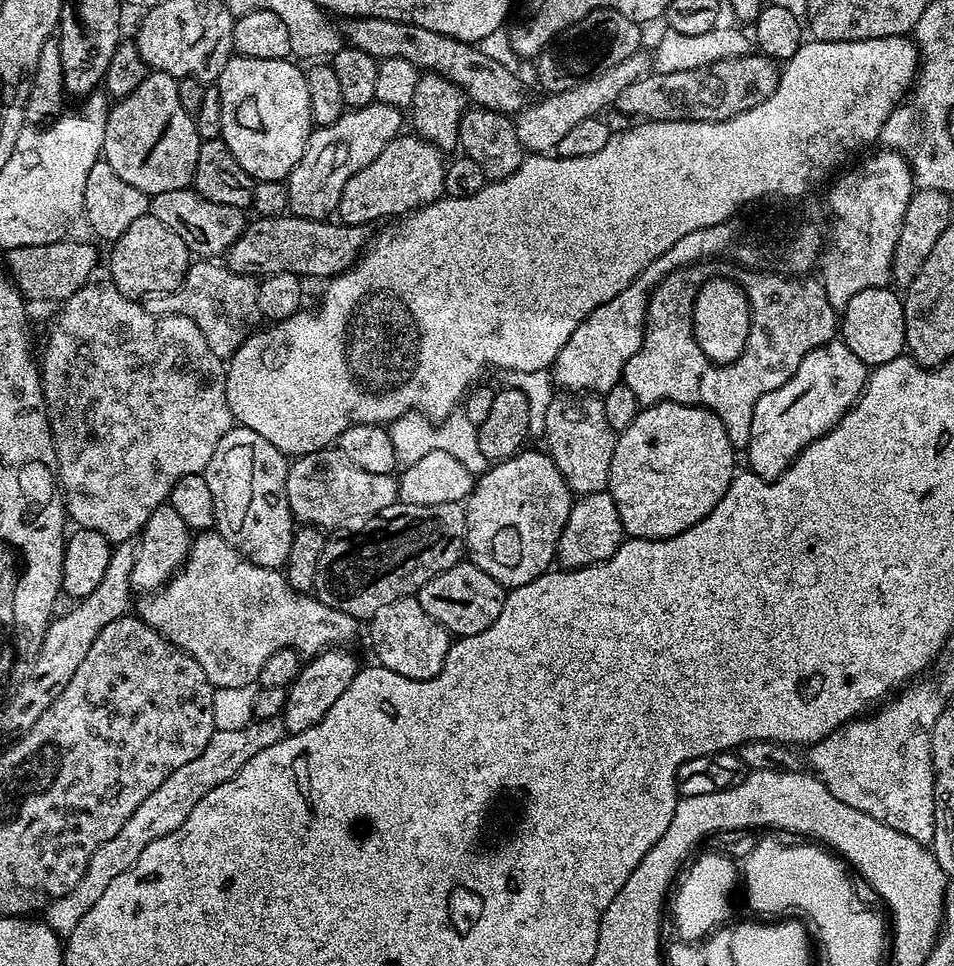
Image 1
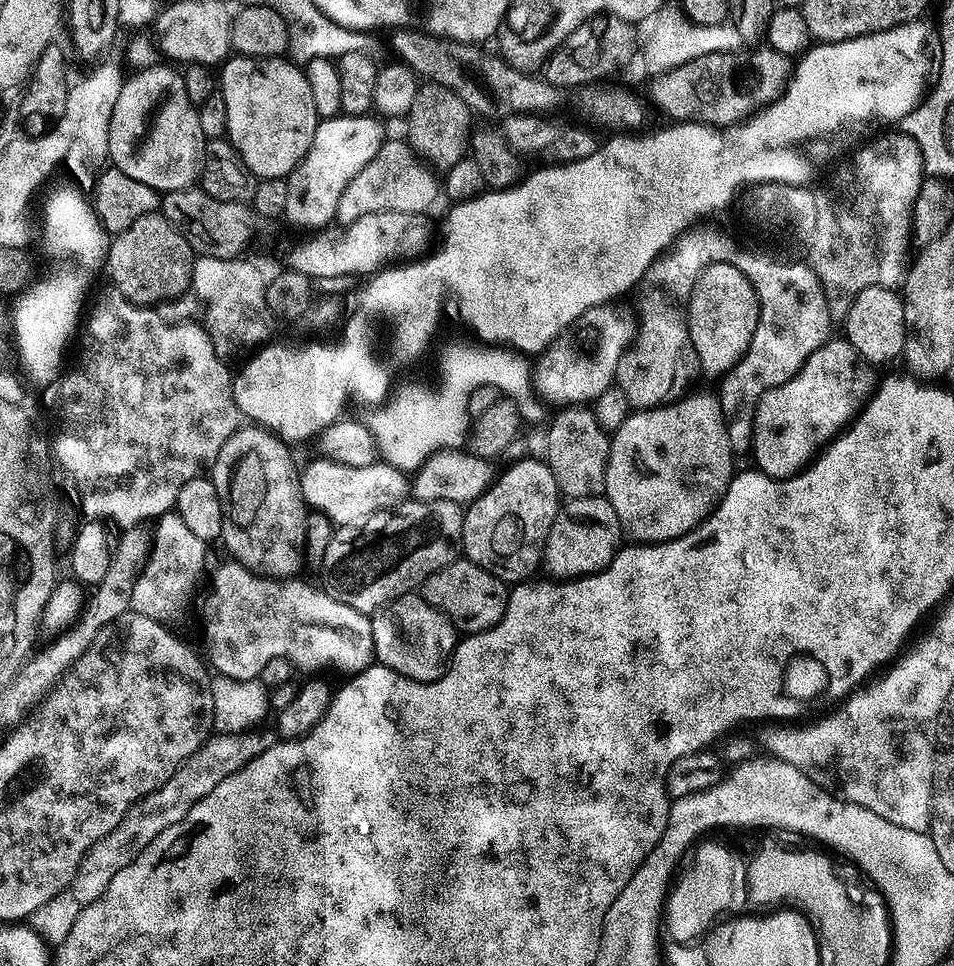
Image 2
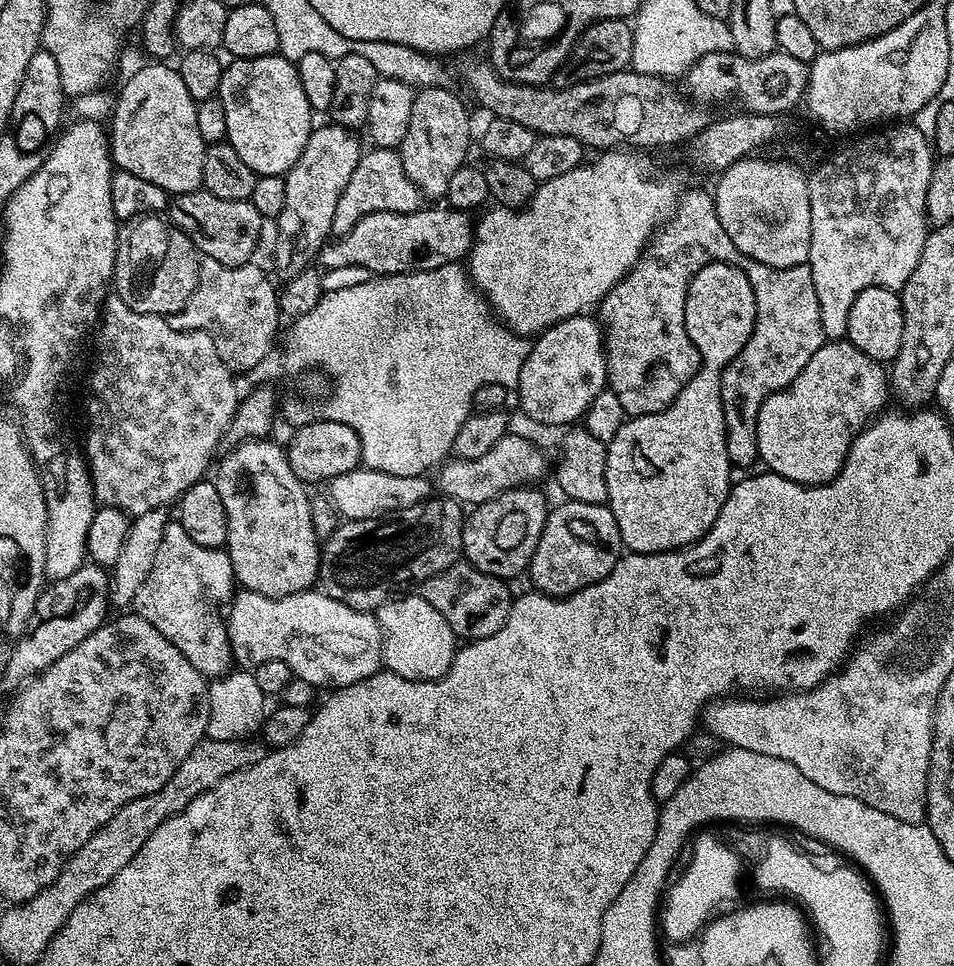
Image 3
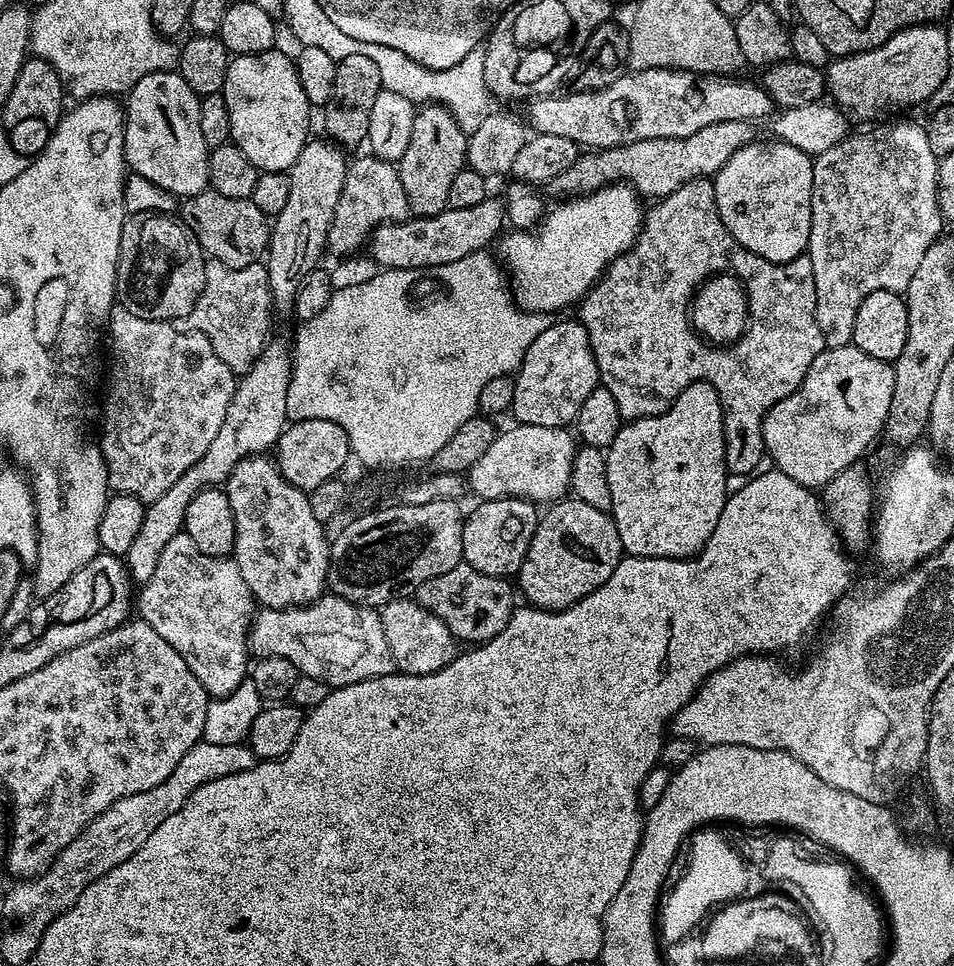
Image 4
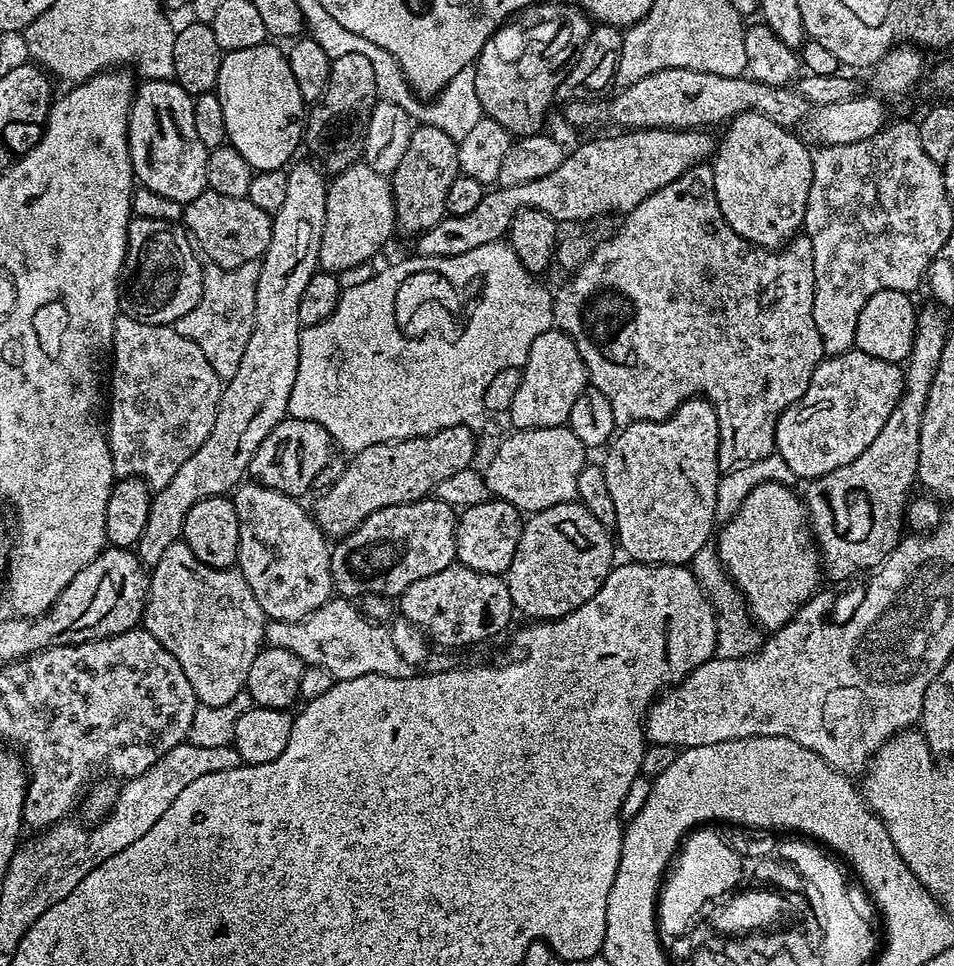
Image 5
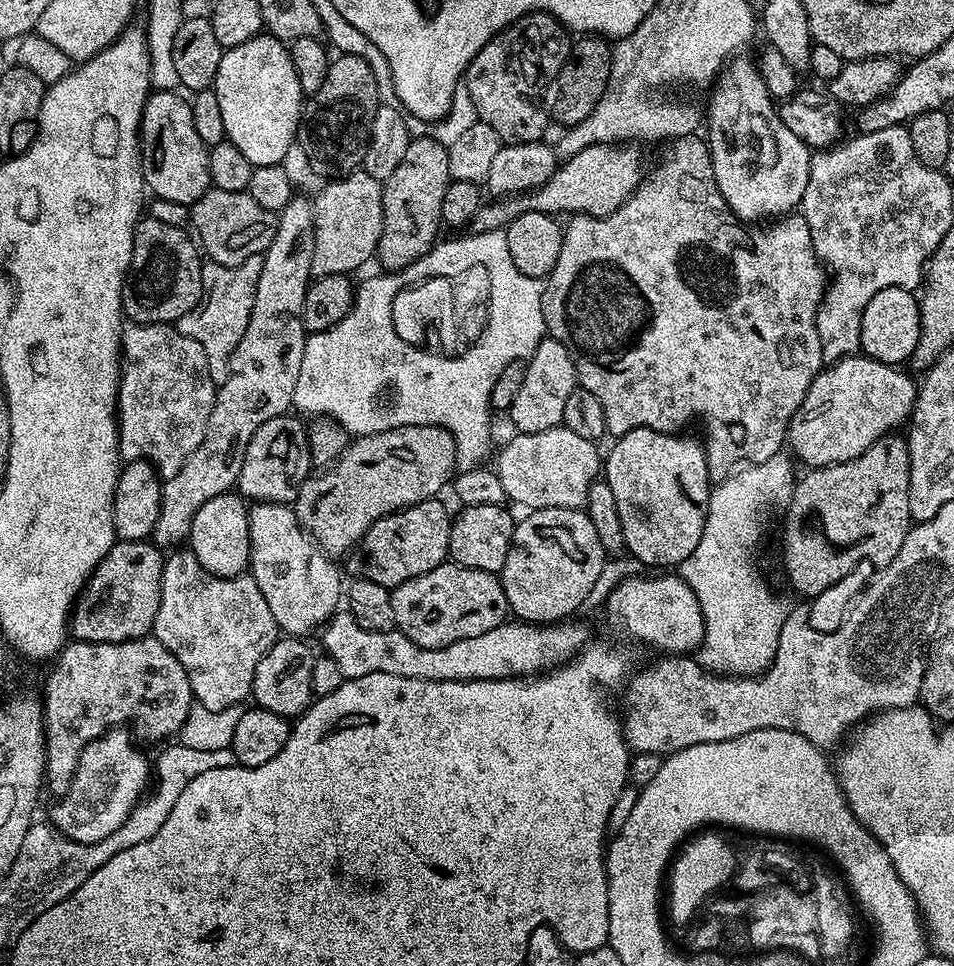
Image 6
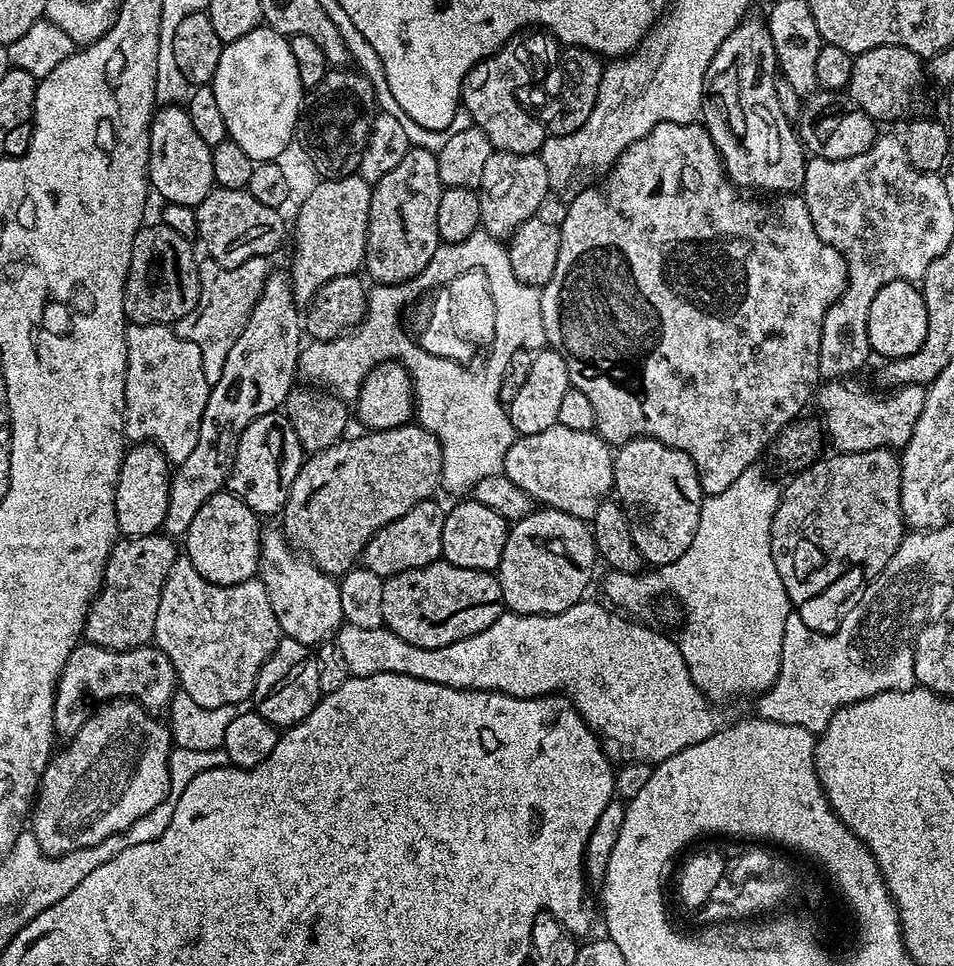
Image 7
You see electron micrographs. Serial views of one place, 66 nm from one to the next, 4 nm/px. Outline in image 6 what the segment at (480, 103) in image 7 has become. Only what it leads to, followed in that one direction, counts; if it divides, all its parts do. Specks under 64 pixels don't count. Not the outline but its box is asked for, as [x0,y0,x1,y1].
[466,12,574,144]

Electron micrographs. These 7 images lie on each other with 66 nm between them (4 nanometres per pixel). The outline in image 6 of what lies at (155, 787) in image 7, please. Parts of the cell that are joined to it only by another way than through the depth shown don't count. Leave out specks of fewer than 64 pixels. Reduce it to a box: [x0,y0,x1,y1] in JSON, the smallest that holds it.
[50,727,150,844]

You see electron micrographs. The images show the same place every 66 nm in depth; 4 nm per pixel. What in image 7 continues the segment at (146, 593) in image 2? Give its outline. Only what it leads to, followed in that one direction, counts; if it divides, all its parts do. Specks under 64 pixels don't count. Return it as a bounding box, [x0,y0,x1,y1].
[154,555,281,708]

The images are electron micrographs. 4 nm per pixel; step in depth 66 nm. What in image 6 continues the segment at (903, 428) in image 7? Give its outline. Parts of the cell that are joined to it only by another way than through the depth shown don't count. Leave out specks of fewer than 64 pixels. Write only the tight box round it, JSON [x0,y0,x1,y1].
[787,354,918,469]

